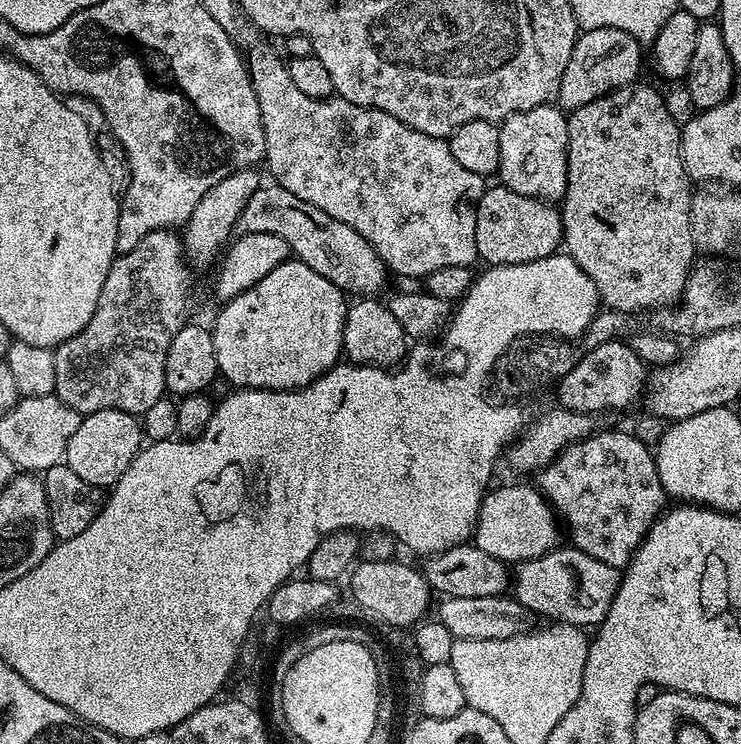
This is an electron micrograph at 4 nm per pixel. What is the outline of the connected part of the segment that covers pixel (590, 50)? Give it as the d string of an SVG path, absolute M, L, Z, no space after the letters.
M613 27L592 28L583 31L576 39L574 50L566 62L566 70L559 83L559 93L556 96L557 107L569 112L596 101L598 97L614 89L633 83L642 64L643 45L632 35Z

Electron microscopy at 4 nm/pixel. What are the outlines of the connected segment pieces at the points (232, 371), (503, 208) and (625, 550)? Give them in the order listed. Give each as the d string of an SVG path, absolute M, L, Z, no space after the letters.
M289 258L262 282L227 301L211 325L219 375L237 389L291 392L335 368L344 351L345 293L301 260Z
M503 186L485 187L476 207L476 254L488 266L525 264L557 255L564 238L562 212L555 203L535 200Z
M597 430L585 440L574 442L540 469L534 480L535 487L539 488L562 521L567 539L568 536L572 539L569 540L571 547L590 554L590 558L598 558L598 562L606 562L606 566L614 566L621 570L627 568L633 560L640 543L665 511L666 496L658 487L659 482L653 449L643 444L628 430L624 432Z

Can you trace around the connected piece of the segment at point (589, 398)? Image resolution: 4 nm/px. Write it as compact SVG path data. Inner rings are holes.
M617 338L602 342L602 346L587 349L576 365L555 385L559 407L571 412L601 414L615 408L628 408L646 392L646 365L628 342Z

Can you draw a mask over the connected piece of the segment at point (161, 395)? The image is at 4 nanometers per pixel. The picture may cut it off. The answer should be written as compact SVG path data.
M167 228L146 234L146 238L142 238L142 242L138 242L138 246L134 246L134 250L119 253L116 259L112 261L110 274L106 274L106 282L102 285L102 294L98 294L98 306L94 306L94 314L90 314L90 322L86 322L86 326L82 326L78 335L62 342L53 351L54 386L56 387L54 395L66 406L70 406L81 414L97 412L98 410L122 410L137 418L143 417L144 412L150 410L150 406L165 399L166 350L170 350L170 342L174 342L174 334L178 334L178 330L182 330L182 326L189 323L188 307L192 304L192 275L194 272L184 255L181 237L175 231Z

